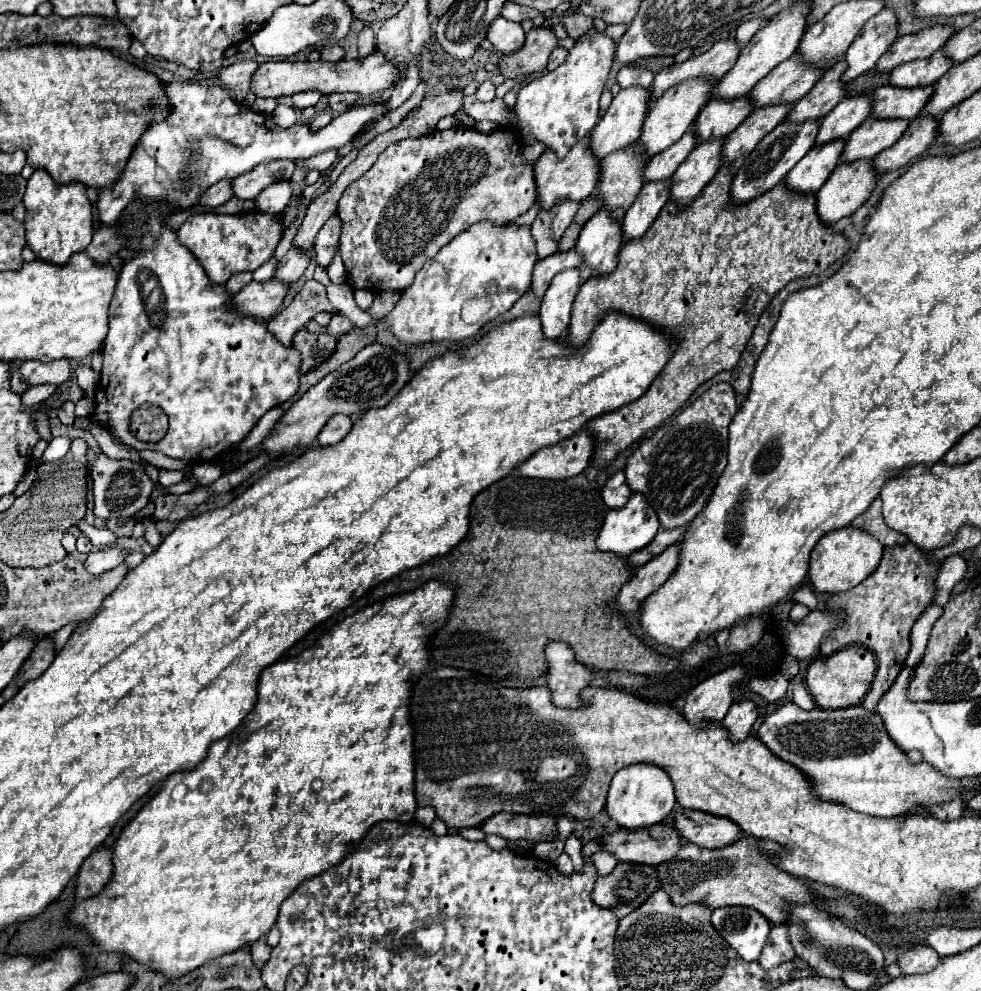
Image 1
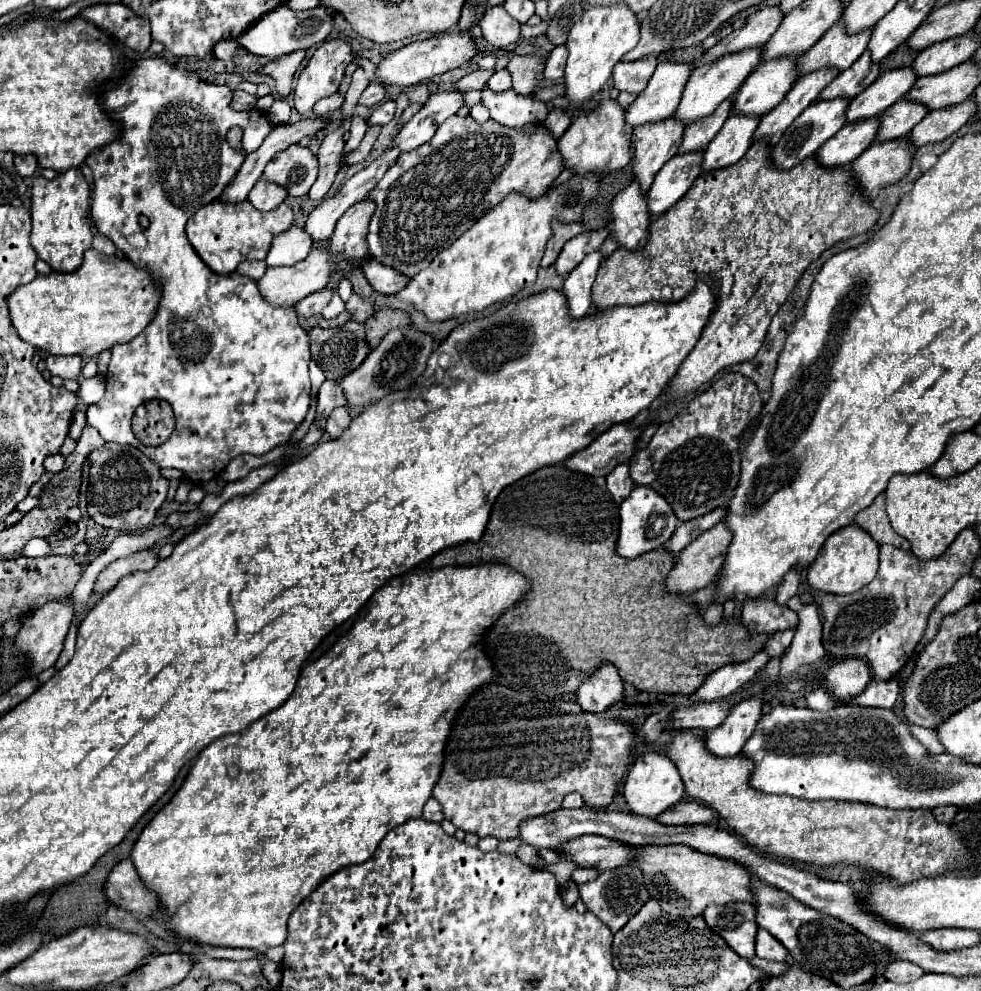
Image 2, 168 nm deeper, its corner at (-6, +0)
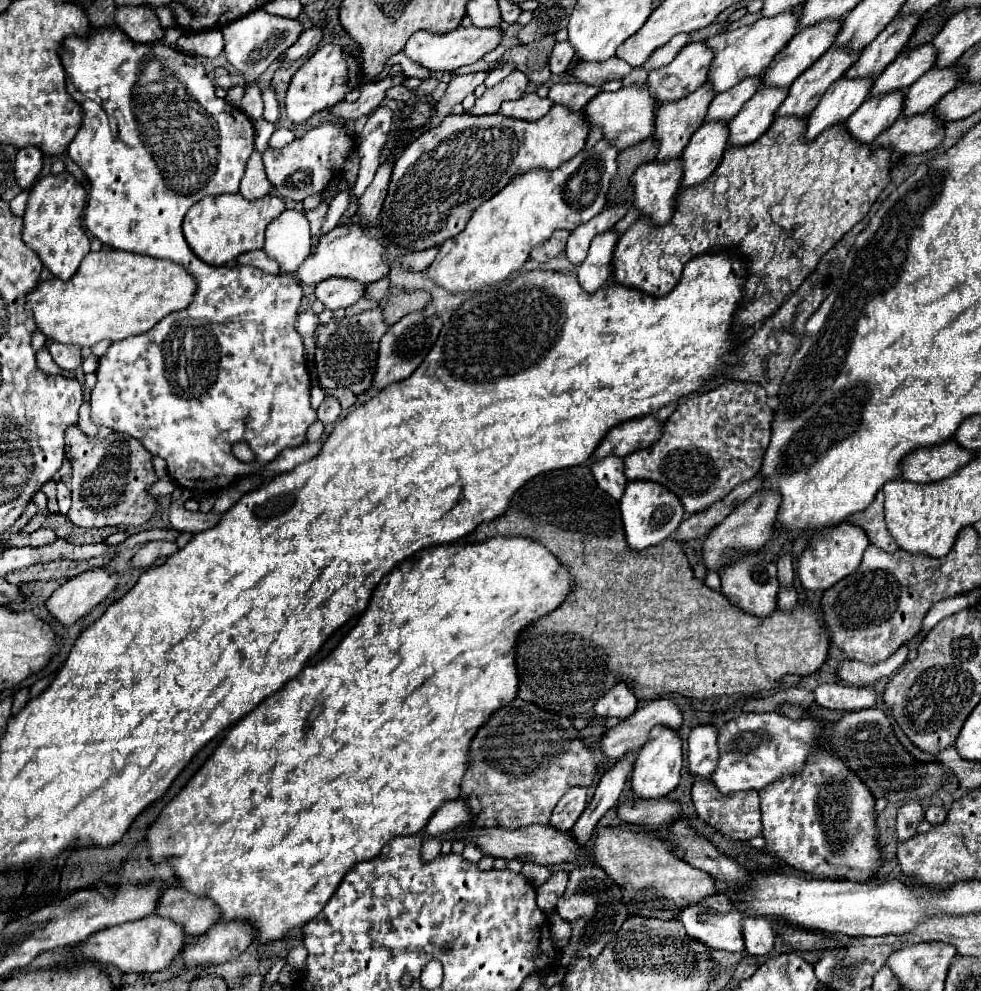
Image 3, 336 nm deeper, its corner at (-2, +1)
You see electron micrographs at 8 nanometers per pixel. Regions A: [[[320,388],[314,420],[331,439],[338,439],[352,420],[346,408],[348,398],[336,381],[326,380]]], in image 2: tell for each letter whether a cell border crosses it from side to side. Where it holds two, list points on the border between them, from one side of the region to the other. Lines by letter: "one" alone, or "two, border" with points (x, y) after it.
A: two, border (345, 406), (337, 406), (328, 415), (323, 429)

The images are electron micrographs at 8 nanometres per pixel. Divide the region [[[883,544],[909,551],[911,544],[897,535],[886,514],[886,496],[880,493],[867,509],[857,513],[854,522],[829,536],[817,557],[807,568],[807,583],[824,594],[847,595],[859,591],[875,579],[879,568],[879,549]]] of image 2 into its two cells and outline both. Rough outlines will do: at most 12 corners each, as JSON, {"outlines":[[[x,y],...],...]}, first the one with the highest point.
{"outlines":[[[886,496],[857,513],[854,522],[880,546],[909,551],[909,541],[897,535],[886,514]],[[855,522],[829,536],[807,583],[847,595],[875,579],[880,545]]]}

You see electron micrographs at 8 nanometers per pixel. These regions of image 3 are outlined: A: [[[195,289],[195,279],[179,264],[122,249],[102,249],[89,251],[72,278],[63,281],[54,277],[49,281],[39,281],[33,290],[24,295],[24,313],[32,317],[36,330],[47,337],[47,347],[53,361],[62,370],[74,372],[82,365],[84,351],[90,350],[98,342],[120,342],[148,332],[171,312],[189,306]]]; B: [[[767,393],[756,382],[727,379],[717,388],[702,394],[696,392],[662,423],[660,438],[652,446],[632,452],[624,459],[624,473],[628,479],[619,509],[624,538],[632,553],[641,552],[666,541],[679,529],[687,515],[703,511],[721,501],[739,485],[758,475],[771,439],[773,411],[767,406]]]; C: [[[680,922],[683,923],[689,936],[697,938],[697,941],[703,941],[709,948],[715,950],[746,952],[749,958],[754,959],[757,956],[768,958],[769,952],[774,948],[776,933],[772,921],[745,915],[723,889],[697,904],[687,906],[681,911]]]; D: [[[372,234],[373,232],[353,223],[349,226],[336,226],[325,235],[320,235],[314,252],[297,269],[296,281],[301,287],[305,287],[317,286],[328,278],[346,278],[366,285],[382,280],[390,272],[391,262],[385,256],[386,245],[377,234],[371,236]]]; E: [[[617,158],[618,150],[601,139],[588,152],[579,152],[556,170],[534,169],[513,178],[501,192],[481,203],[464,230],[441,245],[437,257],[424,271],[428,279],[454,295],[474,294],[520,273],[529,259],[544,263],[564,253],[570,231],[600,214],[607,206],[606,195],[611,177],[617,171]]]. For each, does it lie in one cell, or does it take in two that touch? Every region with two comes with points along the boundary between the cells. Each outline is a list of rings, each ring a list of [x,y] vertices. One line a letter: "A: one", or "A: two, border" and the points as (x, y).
A: two, border (48, 342), (57, 341), (61, 344), (72, 344), (84, 350)
B: two, border (628, 481), (642, 479), (659, 483), (678, 499), (687, 514)
C: two, border (746, 915), (742, 919), (741, 924), (744, 949), (746, 951)
D: one
E: two, border (570, 230), (566, 228), (557, 229), (529, 253), (530, 258)

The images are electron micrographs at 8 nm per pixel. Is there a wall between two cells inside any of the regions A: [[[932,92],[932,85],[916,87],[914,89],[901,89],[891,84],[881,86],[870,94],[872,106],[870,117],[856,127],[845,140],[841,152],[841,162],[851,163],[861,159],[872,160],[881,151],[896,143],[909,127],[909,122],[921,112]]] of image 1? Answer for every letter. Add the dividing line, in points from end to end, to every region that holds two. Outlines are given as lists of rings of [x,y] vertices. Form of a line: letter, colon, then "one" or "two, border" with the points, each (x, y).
A: two, border (870, 116), (890, 118), (909, 120)

